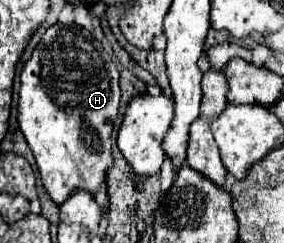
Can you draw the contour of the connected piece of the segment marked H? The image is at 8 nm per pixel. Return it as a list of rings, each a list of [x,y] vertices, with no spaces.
[[[55,24],[47,28],[21,72],[17,122],[35,156],[43,188],[57,206],[61,206],[75,190],[85,190],[95,196],[101,190],[101,184],[107,182],[107,172],[113,166],[111,132],[119,114],[119,104],[119,72],[101,42],[89,30],[73,24]]]

